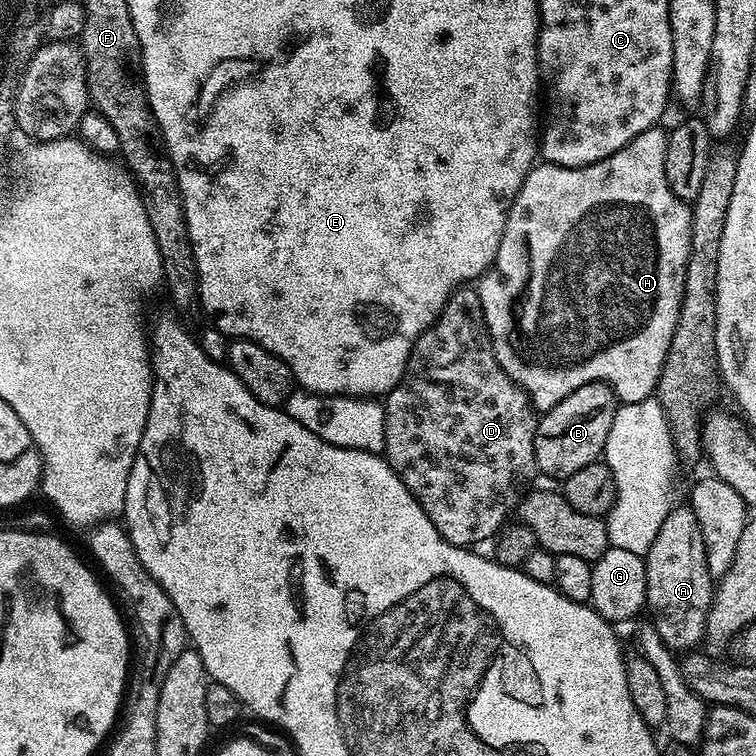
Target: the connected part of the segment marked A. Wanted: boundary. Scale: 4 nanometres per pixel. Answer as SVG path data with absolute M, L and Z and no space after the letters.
M678 506L662 524L658 536L644 557L647 570L646 608L654 616L652 623L658 630L662 642L674 654L684 654L693 651L701 638L707 633L708 612L714 595L714 578L709 574L706 562L705 542L702 540L701 527L698 526L697 516L691 507Z

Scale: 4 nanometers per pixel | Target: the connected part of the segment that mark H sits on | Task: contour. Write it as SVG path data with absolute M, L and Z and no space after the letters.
M657 126L646 130L642 134L638 134L638 138L634 138L626 146L622 146L622 150L618 150L614 154L610 154L610 158L602 158L602 162L594 162L585 168L563 168L557 164L547 162L537 163L526 174L526 178L522 182L522 186L518 190L518 194L514 198L514 202L508 211L506 218L506 226L502 230L502 242L498 246L498 254L496 261L492 263L491 268L480 277L478 281L478 291L480 293L480 301L482 302L482 314L484 321L488 327L488 336L492 339L492 349L498 358L498 362L502 366L502 370L515 382L519 388L524 391L529 400L532 401L533 408L537 413L543 414L550 411L554 406L558 406L558 402L562 402L562 398L566 398L566 394L574 394L574 390L578 390L578 386L586 386L587 384L606 384L611 388L612 393L616 395L620 404L633 404L634 402L642 402L649 399L655 393L657 384L660 383L660 375L662 374L662 366L668 357L670 350L670 342L674 338L674 326L678 326L678 310L682 306L682 294L684 293L684 279L686 278L686 262L690 258L690 222L692 221L692 209L685 201L680 200L672 193L670 186L666 182L666 146L668 145L668 132L663 127Z

